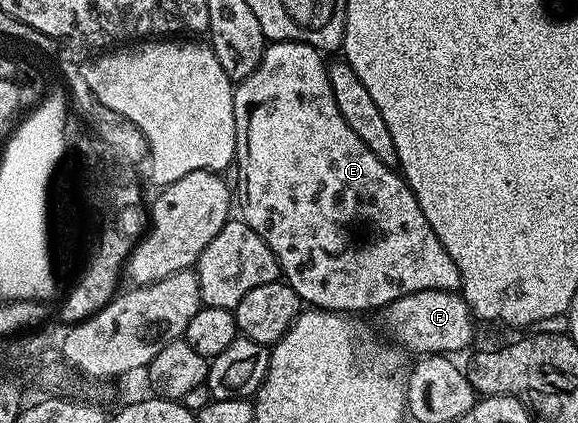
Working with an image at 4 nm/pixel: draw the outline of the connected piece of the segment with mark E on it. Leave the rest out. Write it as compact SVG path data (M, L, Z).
M275 41L267 44L265 51L262 52L260 63L256 67L256 71L252 71L252 75L248 75L244 80L237 82L234 90L234 114L236 115L236 143L238 144L238 156L236 158L236 170L238 169L238 177L242 180L242 213L241 220L252 227L252 231L256 231L256 235L260 235L260 239L264 239L264 243L268 243L268 247L278 257L278 267L281 276L286 284L292 286L296 291L296 295L307 306L316 309L331 309L334 313L344 313L347 315L365 314L365 309L385 310L387 305L391 305L396 299L400 299L409 293L415 293L421 289L449 289L458 291L462 288L462 280L460 279L460 271L456 267L456 263L452 263L452 255L448 255L448 251L444 251L444 247L440 243L440 239L436 239L436 231L432 231L432 227L428 223L428 219L424 219L424 215L420 211L420 207L416 203L416 195L406 183L406 178L401 172L395 171L391 166L380 163L380 159L376 159L376 155L372 155L372 151L368 151L368 147L364 147L360 135L356 135L356 131L352 131L352 127L348 127L348 123L344 123L344 115L340 115L340 107L336 107L336 95L332 95L332 83L328 79L328 65L324 60L323 54L304 43L296 43L295 41Z

